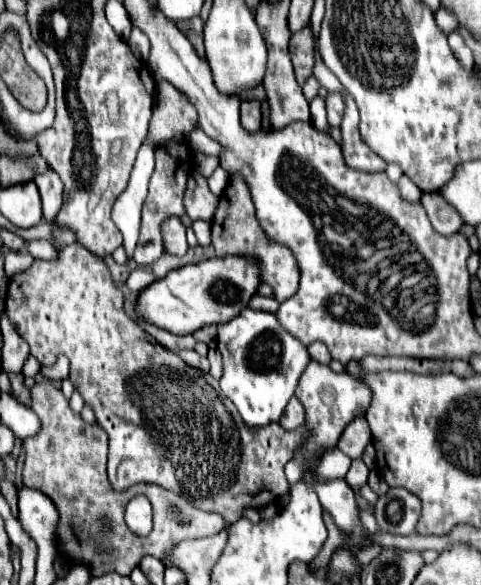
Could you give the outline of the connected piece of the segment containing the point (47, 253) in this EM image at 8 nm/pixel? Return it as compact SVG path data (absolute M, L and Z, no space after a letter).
M34 239L34 241L26 241L24 243L28 253L34 257L34 259L56 259L58 257L58 251L44 239Z

